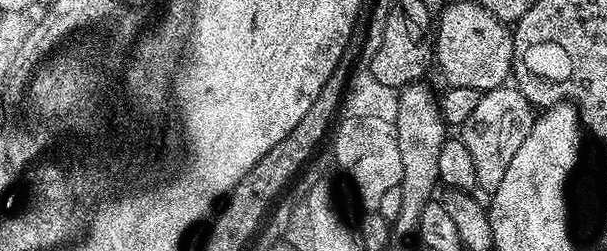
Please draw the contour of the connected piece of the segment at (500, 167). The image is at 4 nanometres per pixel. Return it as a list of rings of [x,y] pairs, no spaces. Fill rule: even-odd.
[[[503,85],[481,94],[478,105],[474,105],[474,113],[464,119],[464,126],[459,128],[459,138],[463,139],[466,149],[470,149],[470,157],[474,161],[474,173],[476,182],[482,188],[485,187],[488,193],[495,191],[498,185],[502,185],[502,177],[506,177],[506,169],[510,161],[514,161],[514,155],[518,153],[522,143],[532,128],[534,108],[528,98],[521,93],[515,85]]]

